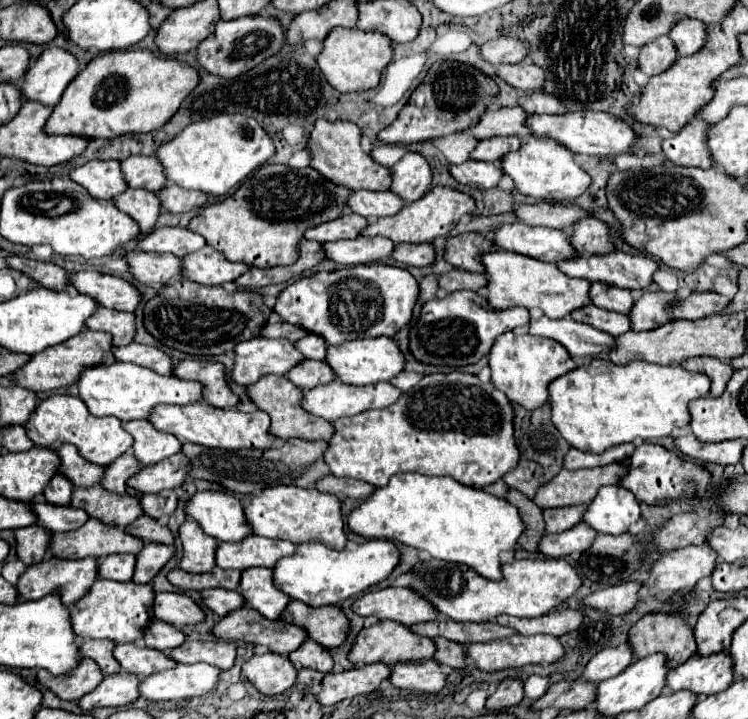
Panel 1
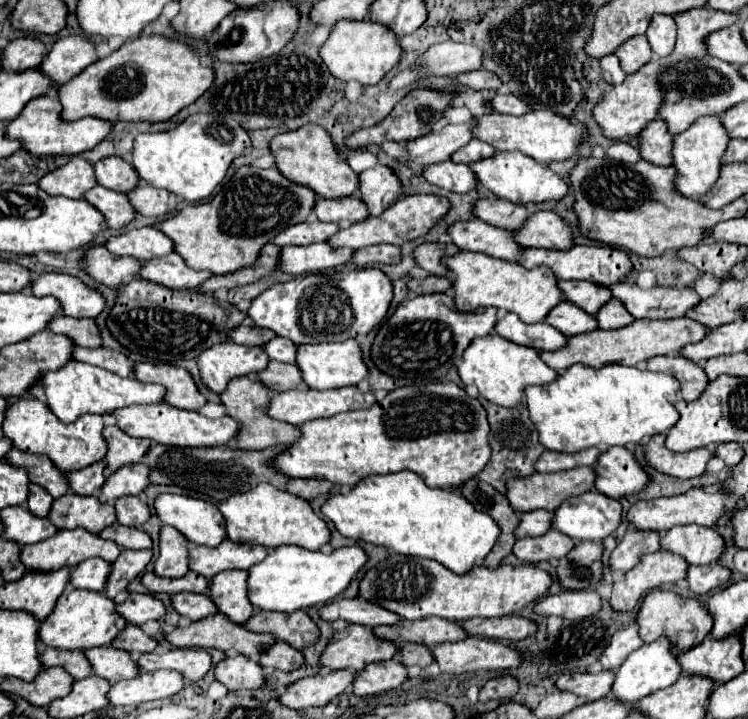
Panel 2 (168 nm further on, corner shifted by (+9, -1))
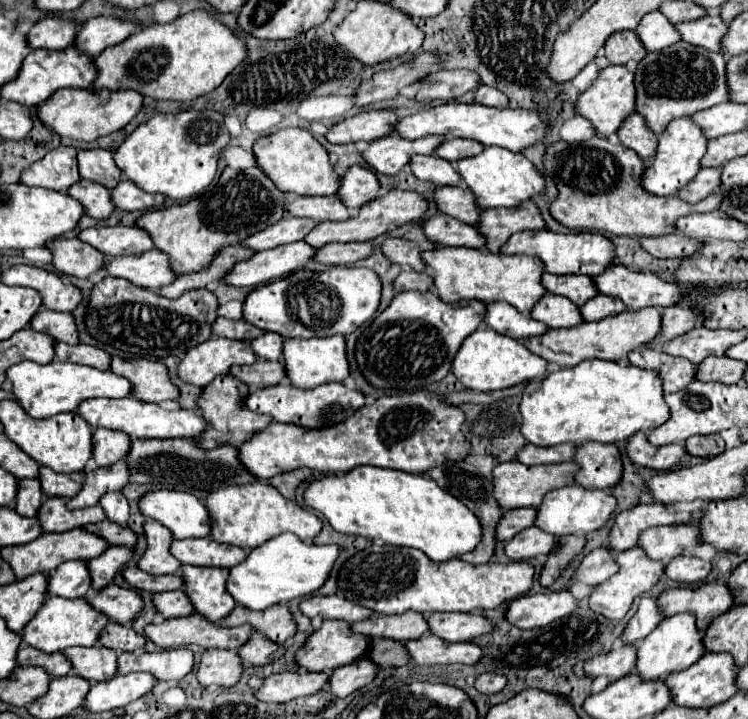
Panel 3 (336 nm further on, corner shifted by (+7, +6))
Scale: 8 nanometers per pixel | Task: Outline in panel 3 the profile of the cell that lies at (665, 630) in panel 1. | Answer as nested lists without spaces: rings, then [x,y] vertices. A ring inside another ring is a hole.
[[[704,583],[692,589],[666,589],[656,599],[656,603],[664,617],[672,617],[686,611],[696,615],[698,631],[704,631],[718,615],[726,613],[732,607],[732,595],[726,585]]]

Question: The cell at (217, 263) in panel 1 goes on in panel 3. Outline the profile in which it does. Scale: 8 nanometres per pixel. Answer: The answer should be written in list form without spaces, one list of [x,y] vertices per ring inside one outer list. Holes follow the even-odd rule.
[[[150,249],[140,255],[130,257],[108,257],[104,269],[114,275],[128,279],[134,285],[158,291],[162,285],[170,285],[178,273],[170,269],[170,257],[160,249]]]

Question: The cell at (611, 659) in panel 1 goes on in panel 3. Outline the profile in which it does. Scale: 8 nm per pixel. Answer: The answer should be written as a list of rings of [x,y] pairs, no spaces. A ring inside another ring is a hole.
[[[642,597],[640,607],[636,611],[636,615],[628,621],[624,633],[622,633],[622,643],[626,645],[636,645],[640,639],[644,639],[658,623],[662,621],[656,601],[650,597]]]

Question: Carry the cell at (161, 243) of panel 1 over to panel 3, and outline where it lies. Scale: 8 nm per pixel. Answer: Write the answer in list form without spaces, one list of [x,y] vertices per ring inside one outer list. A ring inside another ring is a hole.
[[[116,225],[116,227],[92,227],[84,229],[78,239],[90,243],[98,251],[102,251],[108,257],[116,255],[136,255],[150,251],[154,243],[150,241],[150,235],[140,229],[138,225],[126,227],[126,225]]]

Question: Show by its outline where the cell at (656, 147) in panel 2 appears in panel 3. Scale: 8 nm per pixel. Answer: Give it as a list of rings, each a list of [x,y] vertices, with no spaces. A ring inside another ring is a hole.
[[[632,113],[622,127],[618,129],[620,143],[634,149],[642,159],[654,157],[654,149],[658,149],[658,137],[646,129],[646,121],[642,121],[640,113]]]

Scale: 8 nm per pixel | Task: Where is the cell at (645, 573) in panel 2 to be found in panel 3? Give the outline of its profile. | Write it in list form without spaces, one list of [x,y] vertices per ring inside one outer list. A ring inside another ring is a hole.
[[[636,547],[634,549],[626,549],[622,553],[616,553],[616,561],[620,565],[620,571],[616,575],[612,575],[608,581],[600,583],[594,589],[594,593],[590,595],[590,607],[596,613],[600,613],[600,615],[604,615],[608,619],[622,619],[628,613],[634,597],[638,597],[644,591],[652,589],[660,581],[660,577],[664,575],[662,569],[666,569],[664,563],[650,561],[650,557],[646,557],[646,553],[642,553],[642,549],[636,549]]]

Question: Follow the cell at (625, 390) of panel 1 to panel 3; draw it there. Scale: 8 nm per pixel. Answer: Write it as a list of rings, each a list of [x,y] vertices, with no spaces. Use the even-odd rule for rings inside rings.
[[[604,359],[582,361],[576,367],[554,371],[542,381],[530,381],[522,395],[520,413],[524,417],[522,435],[526,437],[528,443],[540,445],[540,447],[550,447],[560,443],[580,445],[586,441],[616,443],[632,437],[638,431],[656,429],[670,417],[670,409],[662,393],[662,377],[658,377],[654,369],[638,369],[634,365],[622,367],[614,361],[604,361]]]

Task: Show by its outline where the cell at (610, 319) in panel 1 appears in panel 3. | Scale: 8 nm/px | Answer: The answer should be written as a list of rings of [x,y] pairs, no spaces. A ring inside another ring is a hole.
[[[548,293],[536,303],[536,307],[532,309],[532,317],[550,325],[552,329],[576,327],[582,323],[582,313],[570,299]]]

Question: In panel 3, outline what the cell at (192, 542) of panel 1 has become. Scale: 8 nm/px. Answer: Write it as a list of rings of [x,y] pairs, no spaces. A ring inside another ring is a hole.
[[[148,519],[144,523],[144,533],[148,539],[148,549],[138,561],[138,567],[154,575],[176,573],[180,569],[180,561],[174,559],[174,555],[170,553],[170,545],[174,541],[174,537],[170,537],[170,529]]]

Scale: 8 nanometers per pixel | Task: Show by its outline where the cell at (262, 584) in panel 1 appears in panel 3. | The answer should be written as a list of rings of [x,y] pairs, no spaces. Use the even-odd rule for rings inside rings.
[[[184,565],[184,581],[186,595],[190,597],[196,613],[206,617],[208,621],[222,621],[232,613],[236,601],[226,593],[226,577],[228,569],[210,569],[210,567],[190,567]]]

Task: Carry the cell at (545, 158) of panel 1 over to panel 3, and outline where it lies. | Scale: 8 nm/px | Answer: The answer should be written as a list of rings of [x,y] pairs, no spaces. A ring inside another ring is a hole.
[[[486,147],[480,155],[460,159],[456,163],[462,181],[472,189],[480,207],[518,207],[526,199],[534,195],[542,195],[546,191],[546,177],[540,169],[530,163],[522,153],[510,153],[510,149]]]

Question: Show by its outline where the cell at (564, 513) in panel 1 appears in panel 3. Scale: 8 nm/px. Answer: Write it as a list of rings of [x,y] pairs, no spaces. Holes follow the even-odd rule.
[[[524,507],[524,509],[510,509],[504,513],[502,521],[496,527],[498,539],[500,541],[508,541],[512,539],[516,533],[520,533],[522,529],[528,529],[534,525],[534,517],[536,517],[536,509]]]

